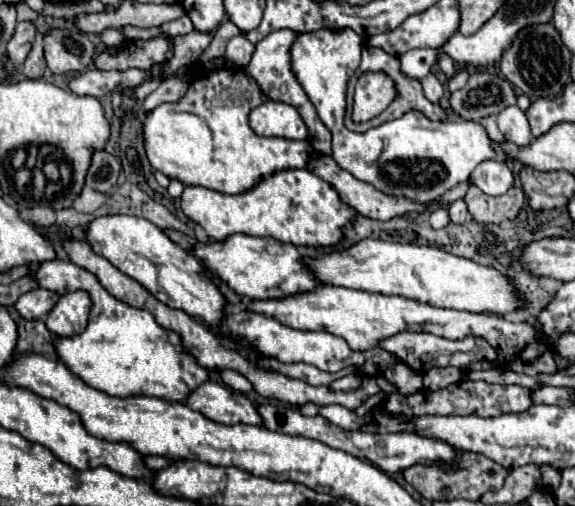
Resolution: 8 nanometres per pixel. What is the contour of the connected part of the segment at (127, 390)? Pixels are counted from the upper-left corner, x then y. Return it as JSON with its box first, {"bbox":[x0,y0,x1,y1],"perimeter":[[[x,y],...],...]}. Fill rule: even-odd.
{"bbox":[31,259,209,401],"perimeter":[[[51,259],[43,261],[31,277],[39,287],[57,291],[59,295],[77,289],[85,289],[91,295],[93,309],[85,331],[73,337],[53,335],[51,339],[63,365],[71,367],[71,371],[75,371],[75,375],[79,375],[89,387],[115,397],[149,395],[183,401],[193,389],[209,379],[207,369],[199,367],[195,359],[183,351],[177,333],[159,327],[149,311],[129,307],[111,297],[87,269],[65,259]]]}

